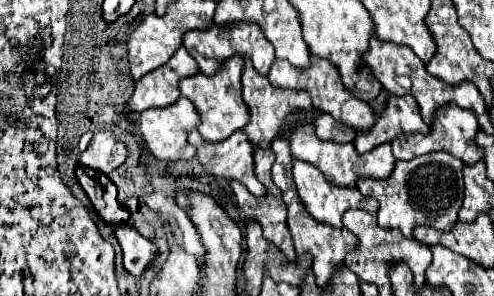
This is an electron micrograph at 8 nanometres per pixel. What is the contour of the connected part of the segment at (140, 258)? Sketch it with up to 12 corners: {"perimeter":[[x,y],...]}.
{"perimeter":[[128,223],[114,235],[124,251],[124,269],[140,277],[156,245]]}

